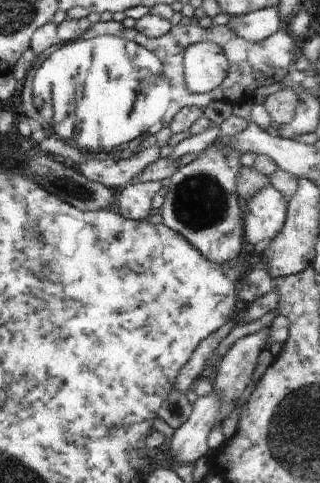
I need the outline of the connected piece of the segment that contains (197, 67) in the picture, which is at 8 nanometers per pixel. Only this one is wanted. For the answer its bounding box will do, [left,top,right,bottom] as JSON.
[184,41,229,94]

